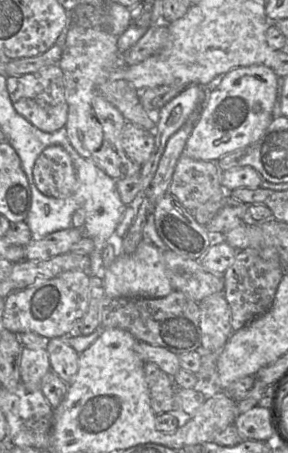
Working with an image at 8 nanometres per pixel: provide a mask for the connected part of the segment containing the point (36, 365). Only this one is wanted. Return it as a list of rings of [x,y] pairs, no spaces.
[[[23,347],[20,362],[22,384],[29,391],[38,391],[41,381],[47,372],[51,371],[48,352],[44,349]]]

